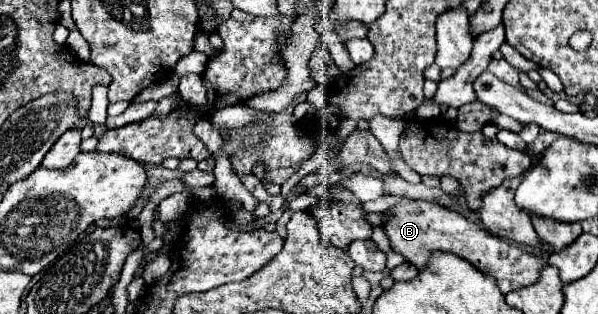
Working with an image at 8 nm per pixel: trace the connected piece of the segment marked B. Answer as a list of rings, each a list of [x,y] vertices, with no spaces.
[[[403,198],[395,206],[383,210],[383,216],[385,222],[381,224],[381,228],[389,238],[391,250],[399,252],[407,262],[411,262],[419,270],[425,268],[431,252],[451,252],[471,262],[483,274],[493,276],[499,282],[499,290],[507,294],[521,286],[531,286],[541,276],[541,270],[547,266],[547,262],[541,256],[533,256],[531,252],[525,252],[517,246],[509,246],[507,240],[489,234],[487,230],[479,228],[475,222],[467,220],[459,212],[439,206],[435,202]]]

